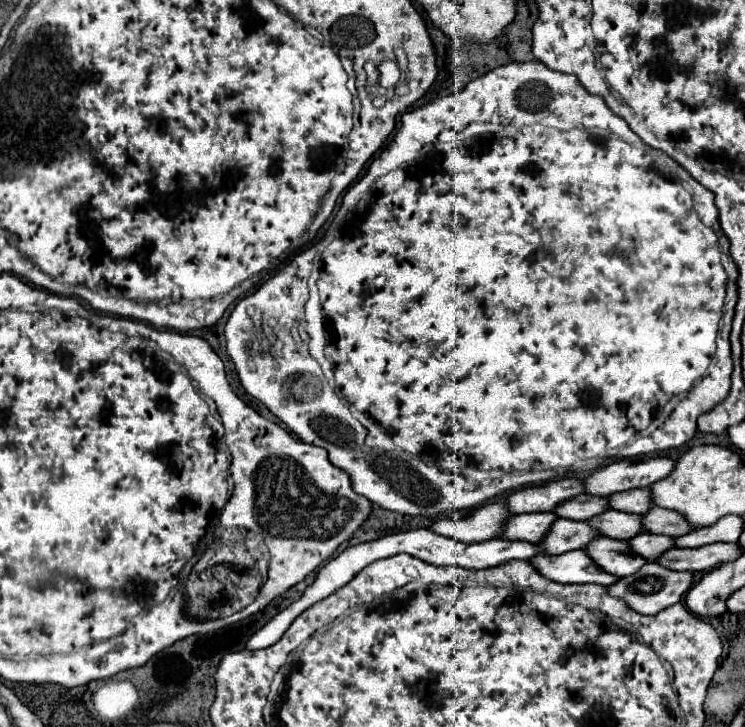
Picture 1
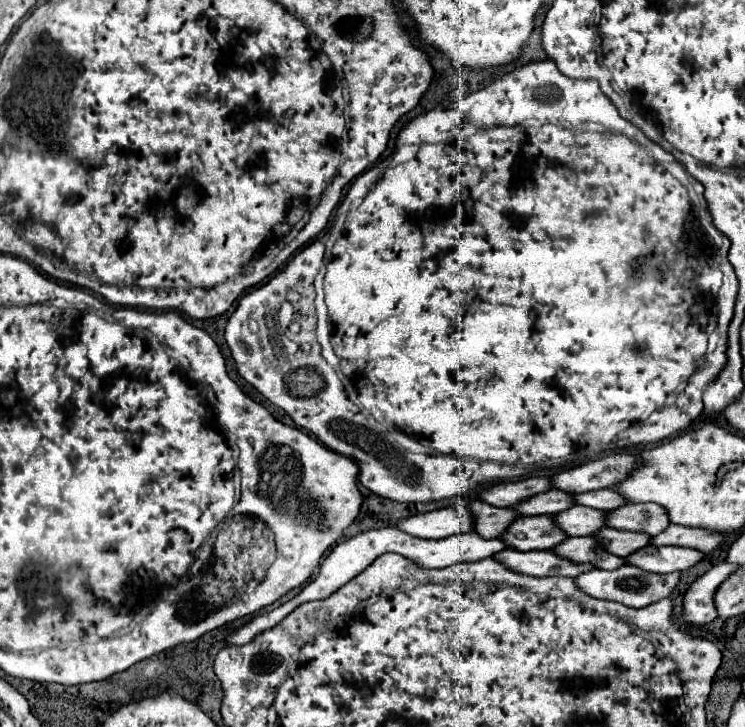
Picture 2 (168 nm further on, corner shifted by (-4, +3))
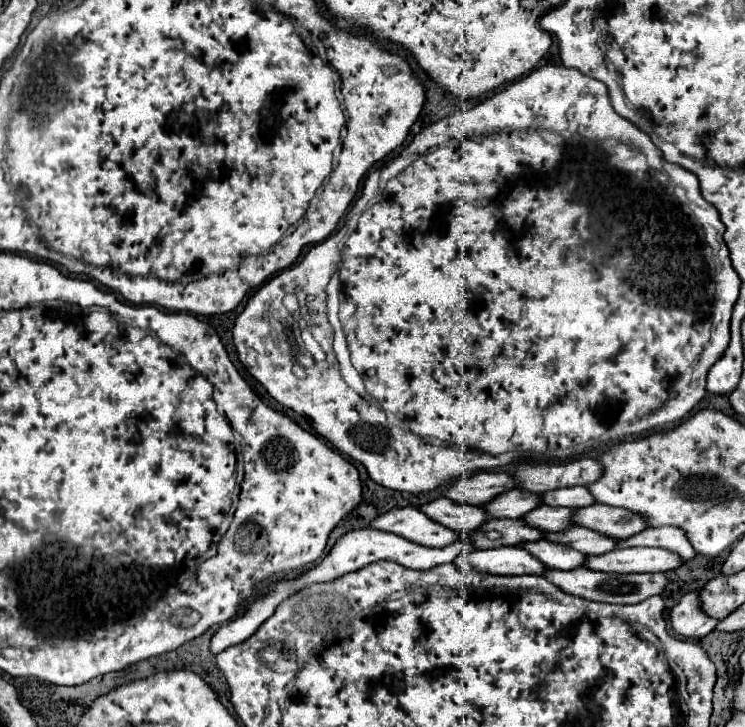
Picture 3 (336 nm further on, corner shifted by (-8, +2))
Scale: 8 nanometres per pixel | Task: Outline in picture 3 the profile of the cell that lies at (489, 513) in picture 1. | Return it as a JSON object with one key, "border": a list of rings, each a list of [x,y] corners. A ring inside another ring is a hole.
{"border":[[[416,507],[392,509],[388,513],[382,513],[368,527],[406,537],[408,541],[424,547],[446,547],[458,539],[458,533],[432,521]]]}

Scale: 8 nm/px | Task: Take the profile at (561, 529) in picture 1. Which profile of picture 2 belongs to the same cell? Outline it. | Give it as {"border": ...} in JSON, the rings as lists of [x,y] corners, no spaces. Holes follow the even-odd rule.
{"border":[[[520,516],[502,538],[522,552],[550,550],[566,540],[566,532],[562,532],[554,516]]]}

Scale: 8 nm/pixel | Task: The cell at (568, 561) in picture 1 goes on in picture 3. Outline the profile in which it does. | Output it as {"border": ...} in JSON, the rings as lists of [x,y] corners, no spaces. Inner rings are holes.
{"border":[[[518,547],[506,549],[474,549],[454,559],[458,569],[474,569],[490,575],[542,575],[546,567]]]}

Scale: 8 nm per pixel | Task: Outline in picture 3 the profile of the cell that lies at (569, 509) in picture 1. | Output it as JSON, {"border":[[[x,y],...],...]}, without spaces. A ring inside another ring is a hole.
{"border":[[[510,489],[510,491],[504,491],[498,497],[494,497],[482,509],[486,511],[489,518],[520,519],[538,505],[540,505],[538,495],[522,491],[522,489]]]}

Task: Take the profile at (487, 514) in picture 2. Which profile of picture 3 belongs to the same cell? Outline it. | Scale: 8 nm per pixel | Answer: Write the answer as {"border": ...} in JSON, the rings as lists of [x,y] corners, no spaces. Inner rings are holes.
{"border":[[[438,497],[430,503],[424,503],[418,507],[424,515],[432,517],[434,521],[440,521],[440,525],[462,533],[462,531],[474,531],[478,525],[482,525],[488,517],[482,507],[470,507],[460,505],[456,501],[450,501],[446,497]]]}

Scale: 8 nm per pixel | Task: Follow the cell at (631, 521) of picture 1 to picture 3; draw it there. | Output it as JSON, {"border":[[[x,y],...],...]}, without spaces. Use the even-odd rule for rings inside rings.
{"border":[[[538,505],[530,513],[526,513],[522,517],[522,521],[526,521],[526,525],[532,525],[534,529],[558,533],[558,531],[564,531],[564,529],[572,527],[570,515],[572,515],[572,509],[566,509],[566,507]]]}

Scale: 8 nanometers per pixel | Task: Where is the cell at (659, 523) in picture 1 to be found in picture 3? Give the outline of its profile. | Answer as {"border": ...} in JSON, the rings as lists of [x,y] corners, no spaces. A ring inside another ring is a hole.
{"border":[[[600,503],[576,509],[572,513],[572,523],[598,531],[612,539],[626,539],[648,527],[642,521],[642,517],[638,517],[636,513],[630,513],[630,511],[624,511],[618,507],[600,505]]]}

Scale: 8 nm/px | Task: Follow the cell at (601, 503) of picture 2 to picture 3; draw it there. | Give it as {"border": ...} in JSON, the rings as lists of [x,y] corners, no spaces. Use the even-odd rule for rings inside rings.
{"border":[[[586,487],[552,489],[548,493],[542,493],[540,499],[542,499],[544,505],[558,505],[558,507],[570,507],[570,509],[578,509],[578,507],[596,503]]]}

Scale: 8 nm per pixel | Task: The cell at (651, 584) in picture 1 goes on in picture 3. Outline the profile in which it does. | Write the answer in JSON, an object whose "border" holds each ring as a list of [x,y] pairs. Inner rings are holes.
{"border":[[[586,567],[562,571],[562,569],[546,569],[544,577],[560,587],[564,593],[588,599],[588,601],[602,601],[602,603],[638,603],[646,597],[660,595],[666,577],[664,573],[640,573],[640,575],[618,575],[618,573],[602,573],[602,571],[590,571]]]}

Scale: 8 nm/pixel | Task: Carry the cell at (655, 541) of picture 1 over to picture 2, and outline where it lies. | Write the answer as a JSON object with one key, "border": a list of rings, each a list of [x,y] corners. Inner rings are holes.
{"border":[[[604,528],[596,536],[608,548],[608,552],[622,558],[630,556],[630,552],[646,548],[652,542],[652,538],[646,536],[644,532],[628,532],[628,530],[614,530],[614,528]]]}

